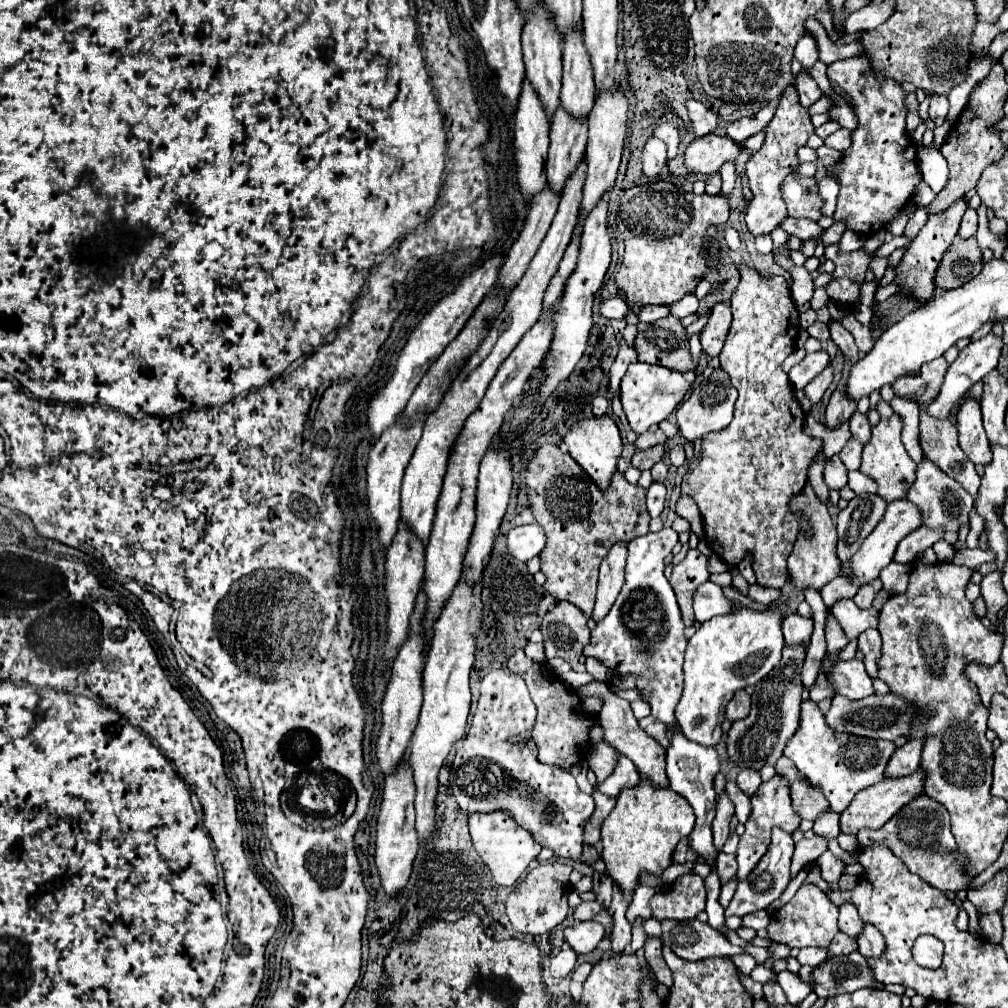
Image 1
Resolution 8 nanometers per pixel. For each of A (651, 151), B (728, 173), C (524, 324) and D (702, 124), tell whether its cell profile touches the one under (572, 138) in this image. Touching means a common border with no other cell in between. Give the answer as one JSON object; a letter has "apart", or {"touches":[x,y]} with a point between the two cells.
{"A":"apart","B":"apart","C":{"touches":[570,175]},"D":"apart"}

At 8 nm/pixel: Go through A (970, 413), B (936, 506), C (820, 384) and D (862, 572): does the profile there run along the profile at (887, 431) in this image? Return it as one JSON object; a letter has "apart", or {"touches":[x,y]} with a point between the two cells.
{"A":"apart","B":{"touches":[912,481]},"C":"apart","D":{"touches":[896,499]}}

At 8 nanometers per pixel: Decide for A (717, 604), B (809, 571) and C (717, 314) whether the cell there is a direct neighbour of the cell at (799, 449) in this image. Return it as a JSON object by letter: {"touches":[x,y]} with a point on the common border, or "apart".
{"A":"apart","B":{"touches":[798,513]},"C":{"touches":[729,328]}}

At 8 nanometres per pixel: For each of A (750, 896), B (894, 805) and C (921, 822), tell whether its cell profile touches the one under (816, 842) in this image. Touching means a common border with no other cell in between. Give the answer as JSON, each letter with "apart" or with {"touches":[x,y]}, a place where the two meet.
{"A":{"touches":[791,861]},"B":"apart","C":"apart"}

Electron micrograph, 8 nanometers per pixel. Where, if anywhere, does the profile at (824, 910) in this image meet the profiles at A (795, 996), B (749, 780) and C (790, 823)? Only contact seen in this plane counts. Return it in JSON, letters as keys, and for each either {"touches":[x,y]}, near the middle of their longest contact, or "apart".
{"A":"apart","B":"apart","C":"apart"}

